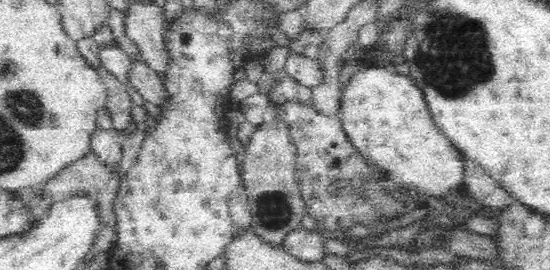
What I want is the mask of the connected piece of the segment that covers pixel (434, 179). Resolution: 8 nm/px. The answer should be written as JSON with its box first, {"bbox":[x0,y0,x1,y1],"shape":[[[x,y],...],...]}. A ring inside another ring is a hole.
{"bbox":[338,66,515,208],"shape":[[[367,66],[354,73],[344,91],[340,92],[338,110],[342,129],[348,135],[348,140],[358,152],[364,155],[368,164],[384,171],[389,179],[415,186],[419,194],[434,202],[437,198],[454,192],[464,183],[468,192],[472,194],[472,198],[481,205],[503,208],[515,203],[513,196],[508,194],[489,174],[486,174],[484,167],[463,157],[451,140],[439,132],[426,108],[424,93],[408,76],[402,76],[397,71],[384,66]]]}

